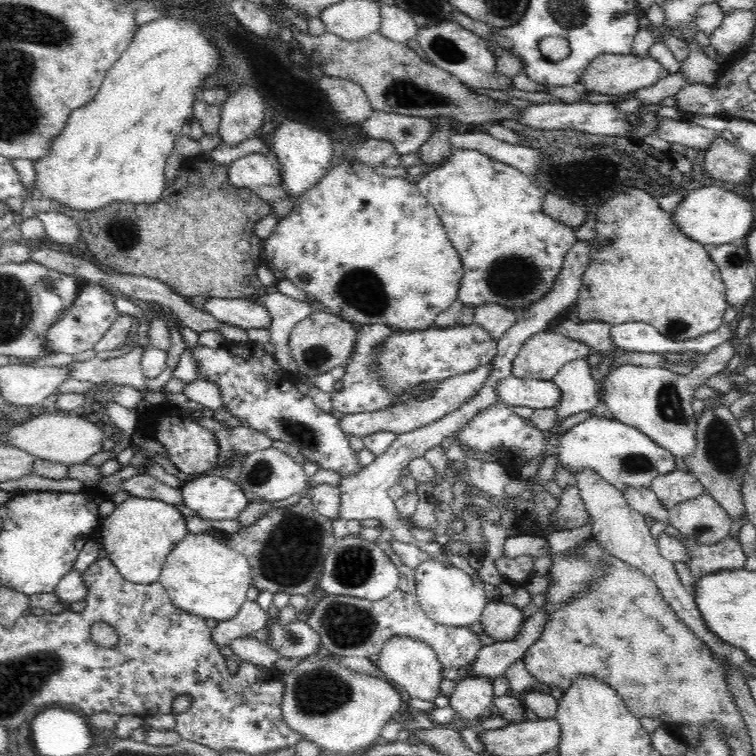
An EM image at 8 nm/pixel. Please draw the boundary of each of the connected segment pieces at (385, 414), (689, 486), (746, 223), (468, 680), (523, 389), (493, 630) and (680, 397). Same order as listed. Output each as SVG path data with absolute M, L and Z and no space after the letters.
M490 361L488 364L479 366L476 370L446 378L440 382L440 386L436 390L409 398L403 403L398 403L377 411L341 415L339 416L338 424L340 425L340 429L346 433L346 437L360 437L361 439L374 432L382 432L382 430L395 432L399 435L422 428L422 426L440 420L442 416L458 410L462 404L470 402L470 398L474 398L476 392L482 390L485 386L492 372L492 361Z
M682 466L656 477L652 481L651 489L668 510L679 502L702 496L705 493L703 484Z
M700 186L691 190L674 210L674 221L686 237L702 245L730 244L748 237L754 224L753 203L718 186Z
M466 676L457 681L454 692L449 696L449 706L456 712L455 725L470 726L470 722L480 719L493 704L495 697L493 679L485 676Z
M510 376L498 382L498 398L501 403L530 408L557 407L561 392L553 381L517 378Z
M490 600L478 621L486 634L498 642L516 638L525 619L521 608L501 600Z
M724 342L716 346L714 350L707 353L706 359L701 360L692 372L688 374L676 374L666 368L652 366L620 365L604 378L604 394L602 409L610 418L616 419L621 423L637 428L646 436L649 436L658 446L671 452L680 463L686 458L690 458L696 450L696 428L698 428L698 416L692 409L692 400L694 400L694 391L700 386L706 385L711 376L721 373L727 368L733 359L736 359L735 342Z

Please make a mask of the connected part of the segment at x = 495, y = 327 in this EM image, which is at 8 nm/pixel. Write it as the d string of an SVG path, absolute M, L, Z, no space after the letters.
M483 305L475 310L475 323L488 331L488 334L496 341L500 340L516 322L519 316L500 305Z

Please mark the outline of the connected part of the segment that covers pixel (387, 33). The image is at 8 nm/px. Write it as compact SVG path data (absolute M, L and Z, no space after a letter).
M396 5L381 6L380 34L394 42L407 44L417 36L419 26L414 19Z

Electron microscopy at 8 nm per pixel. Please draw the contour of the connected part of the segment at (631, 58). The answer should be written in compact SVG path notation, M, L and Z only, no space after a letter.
M632 53L627 55L599 55L584 70L579 88L588 93L597 92L605 95L612 94L616 97L623 96L629 92L656 84L661 79L662 68L662 64L650 56L638 57Z

